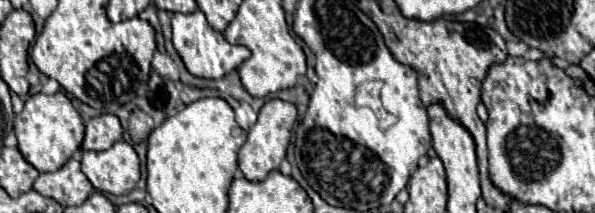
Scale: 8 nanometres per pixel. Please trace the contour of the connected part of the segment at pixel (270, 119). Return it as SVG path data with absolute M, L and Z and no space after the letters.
M278 98L268 100L262 110L258 112L258 122L248 130L248 138L238 152L238 168L250 182L260 182L266 178L268 172L276 170L280 162L286 158L286 148L290 142L290 130L296 122L296 106Z

